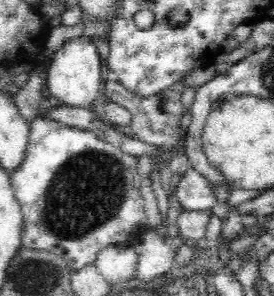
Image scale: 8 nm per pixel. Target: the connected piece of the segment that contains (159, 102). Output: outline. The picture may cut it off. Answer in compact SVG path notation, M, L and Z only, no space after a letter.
M106 82L106 98L112 104L120 104L124 108L130 110L132 122L130 122L130 130L134 132L134 136L146 144L152 144L156 148L164 148L164 150L172 150L178 152L178 140L180 140L180 122L184 118L186 108L182 106L182 92L186 90L186 86L182 82L176 82L174 86L168 86L166 92L158 92L152 94L148 98L136 96L132 92L128 92L120 82Z

